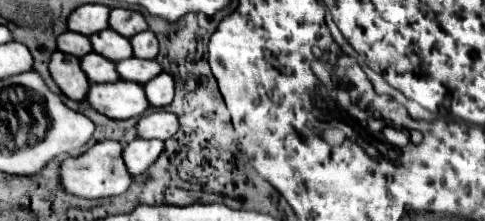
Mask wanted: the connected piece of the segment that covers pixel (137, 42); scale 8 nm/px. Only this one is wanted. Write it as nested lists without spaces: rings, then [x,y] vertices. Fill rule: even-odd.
[[[152,30],[132,36],[130,42],[134,48],[134,56],[138,56],[138,58],[156,58],[158,56],[158,40]]]

